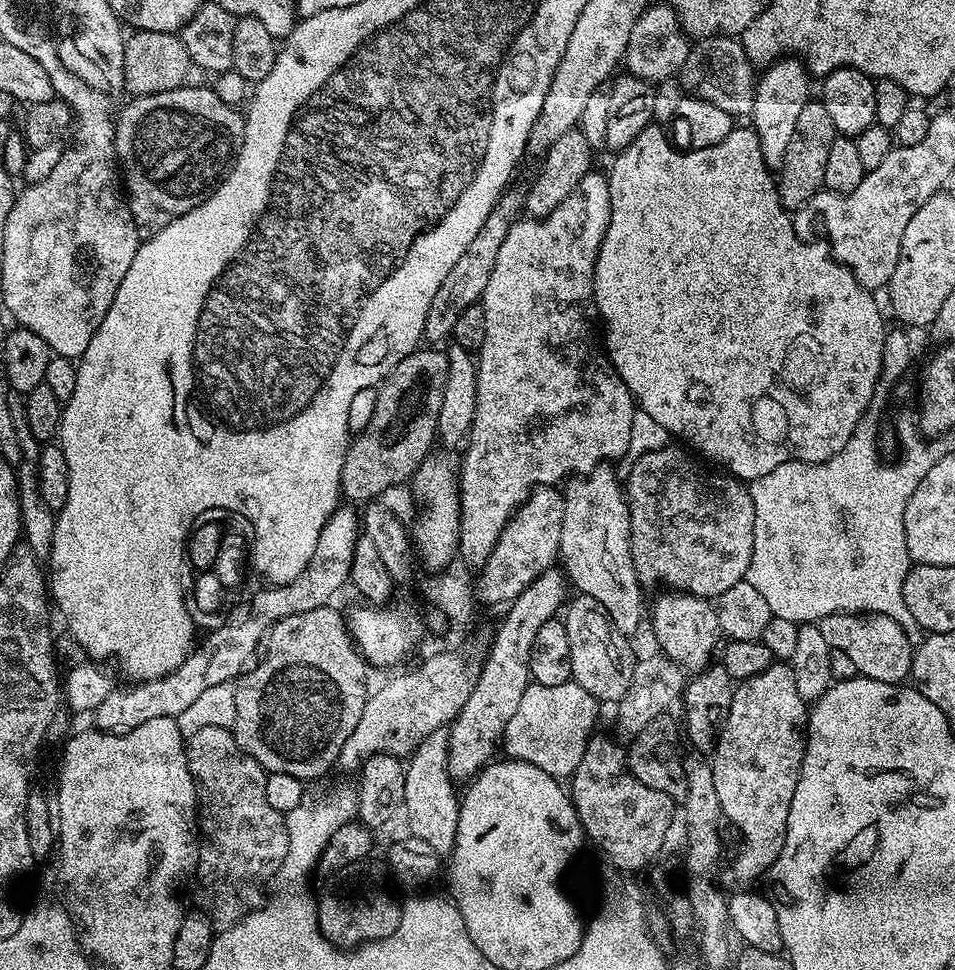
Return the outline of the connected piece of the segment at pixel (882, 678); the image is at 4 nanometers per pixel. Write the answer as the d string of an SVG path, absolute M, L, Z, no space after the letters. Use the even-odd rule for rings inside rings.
M839 612L818 622L832 650L842 650L854 662L857 673L878 682L899 684L909 679L912 670L914 644L909 633L898 623L885 616Z

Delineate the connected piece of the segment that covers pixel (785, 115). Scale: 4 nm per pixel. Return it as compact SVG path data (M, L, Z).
M781 58L776 63L767 65L763 72L756 81L756 97L750 124L758 134L762 158L768 163L769 168L778 170L784 161L786 146L790 146L790 138L794 138L794 126L798 126L798 113L810 99L808 93L810 73L796 58Z

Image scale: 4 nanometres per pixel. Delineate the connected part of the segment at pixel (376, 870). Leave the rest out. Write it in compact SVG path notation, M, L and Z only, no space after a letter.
M361 862L346 866L341 872L331 877L332 884L324 888L324 893L316 900L316 917L320 923L320 932L341 950L351 950L361 944L375 940L385 940L398 930L401 901L392 897L388 889L390 876L385 865Z

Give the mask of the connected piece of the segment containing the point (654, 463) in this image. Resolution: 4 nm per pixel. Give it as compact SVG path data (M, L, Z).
M672 447L650 450L650 454L634 462L626 477L628 513L632 519L632 561L636 577L645 589L665 584L665 589L674 592L718 598L726 594L734 582L747 577L750 558L754 554L754 502L745 481L711 467L703 468L695 455L689 454L683 447Z

